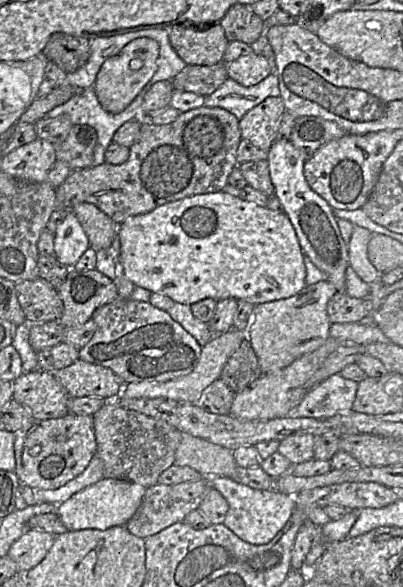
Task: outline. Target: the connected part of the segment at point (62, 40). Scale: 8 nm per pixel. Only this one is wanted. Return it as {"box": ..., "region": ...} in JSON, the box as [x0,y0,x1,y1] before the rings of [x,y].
{"box":[41,32,90,74],"region":[[[56,32],[45,45],[41,57],[56,64],[66,74],[80,69],[90,57],[89,39]]]}

